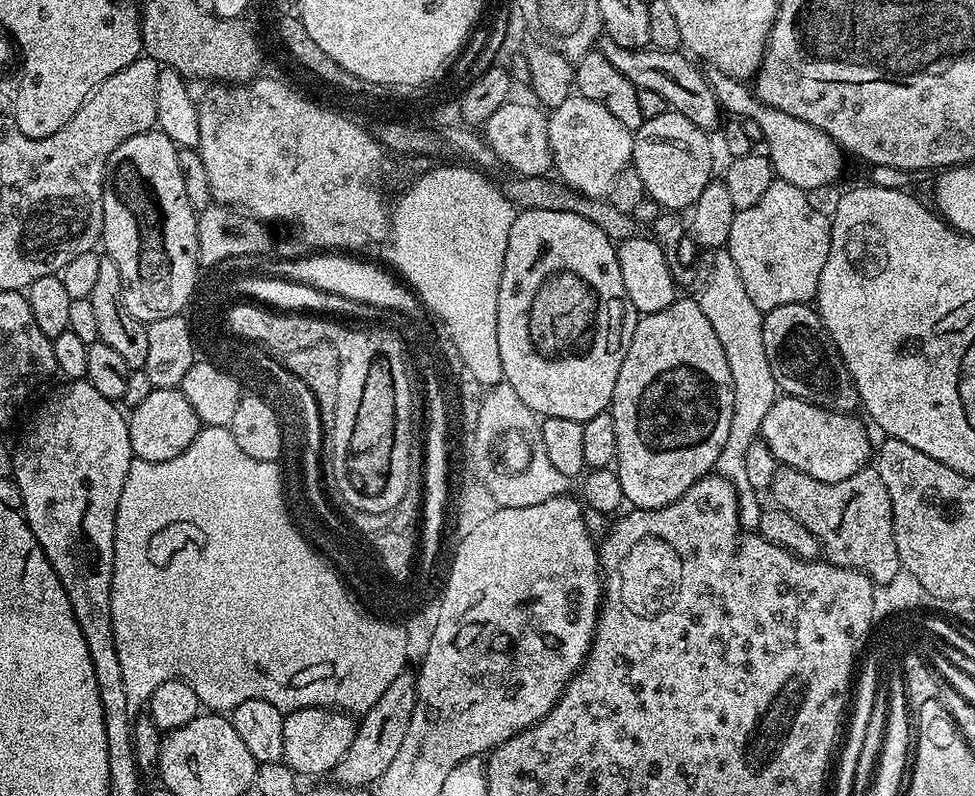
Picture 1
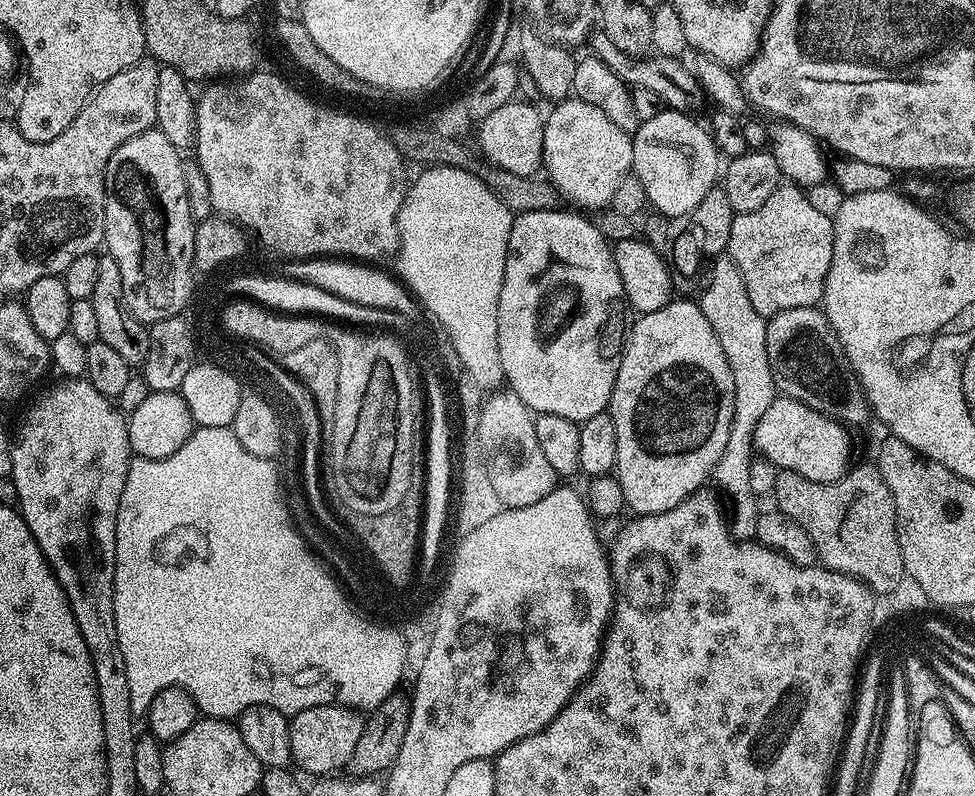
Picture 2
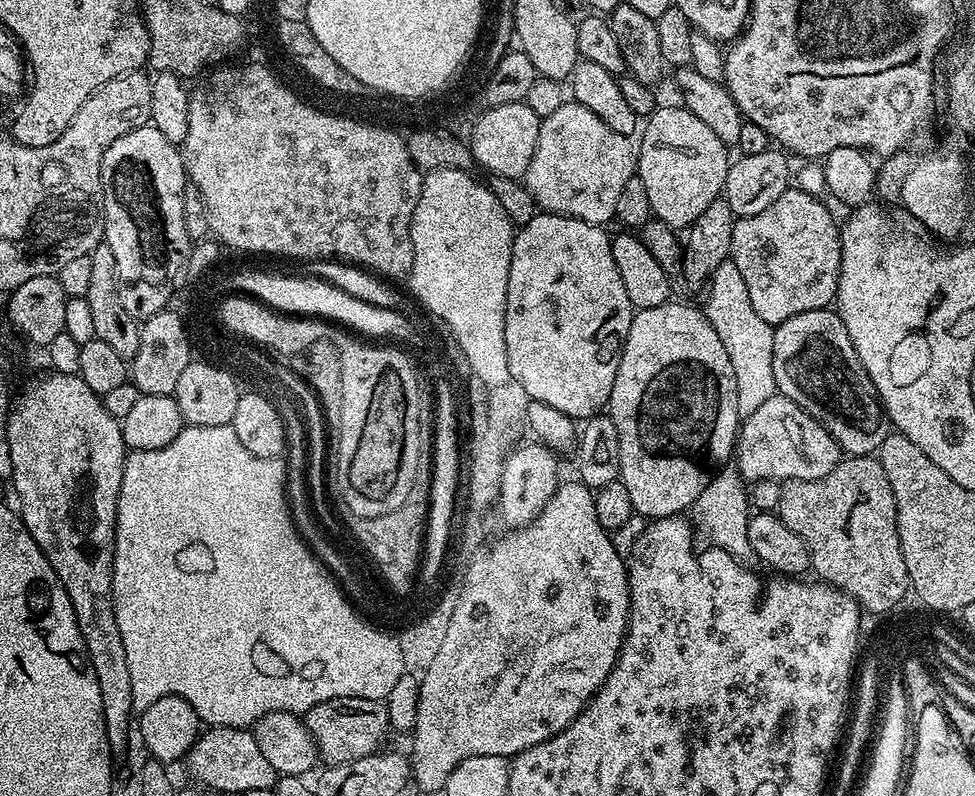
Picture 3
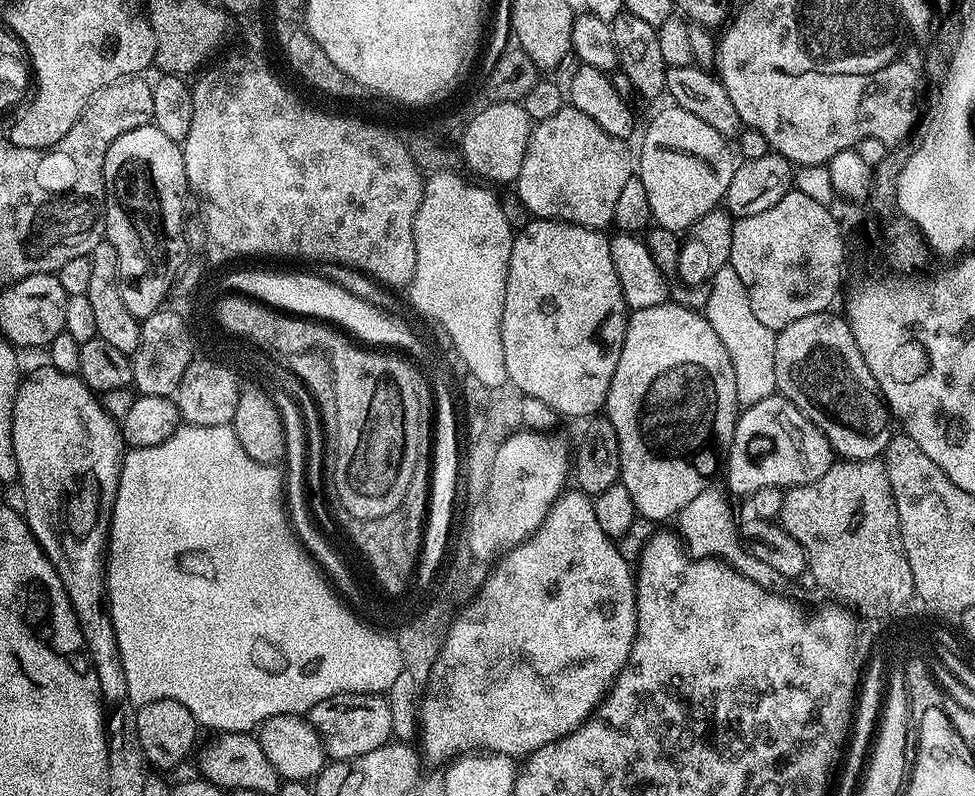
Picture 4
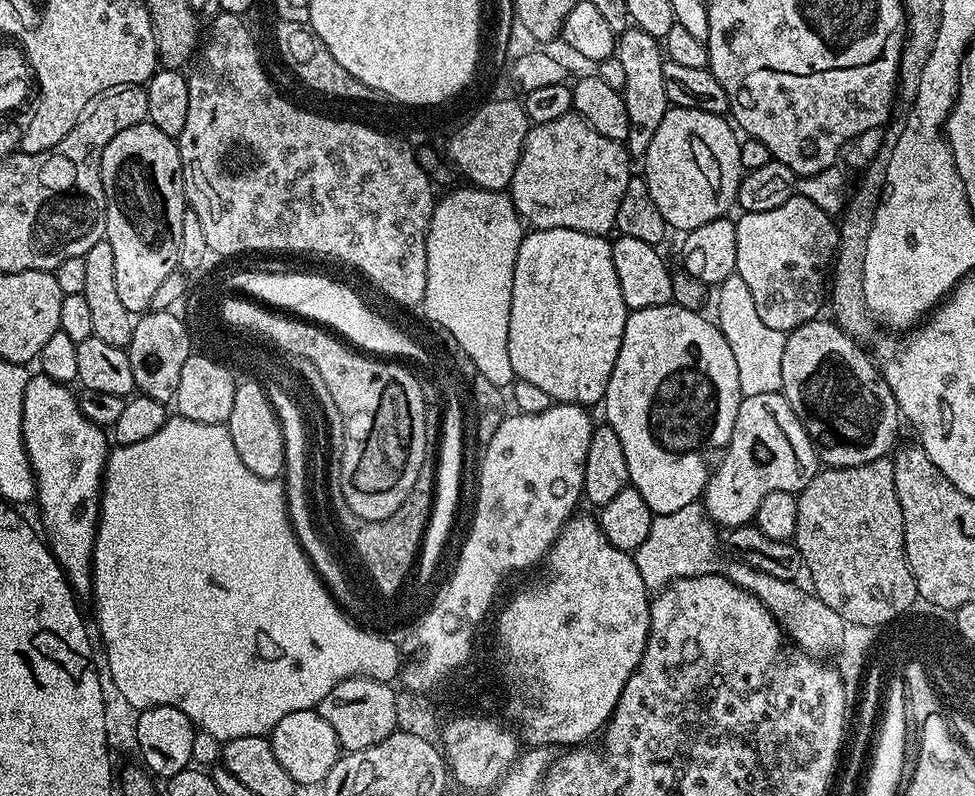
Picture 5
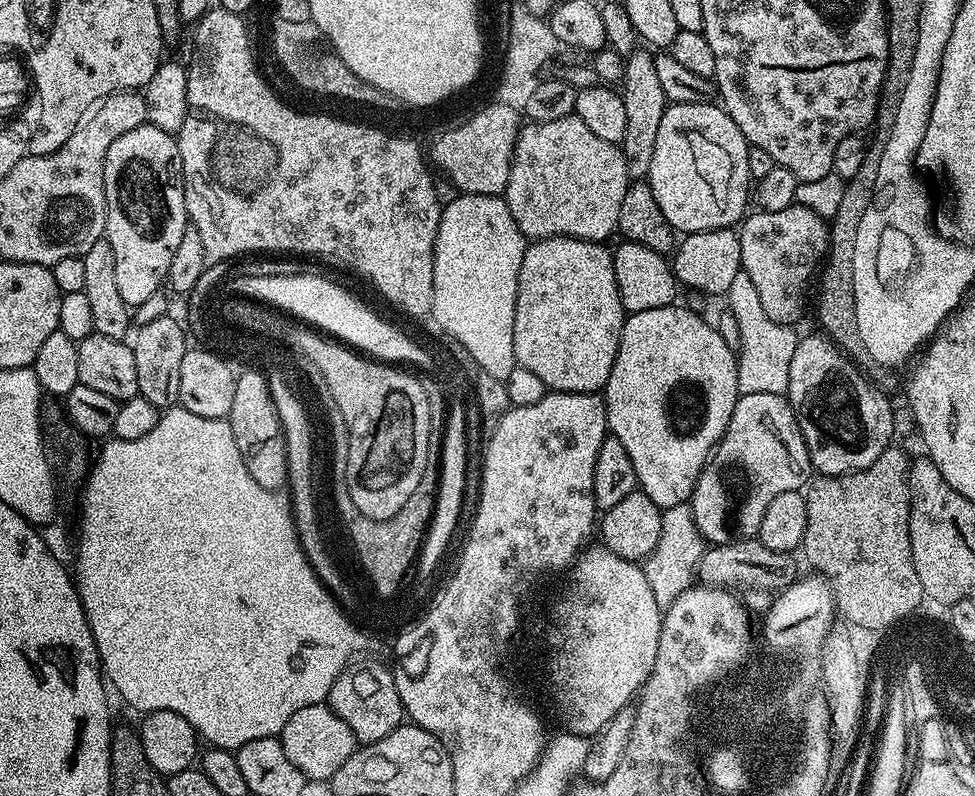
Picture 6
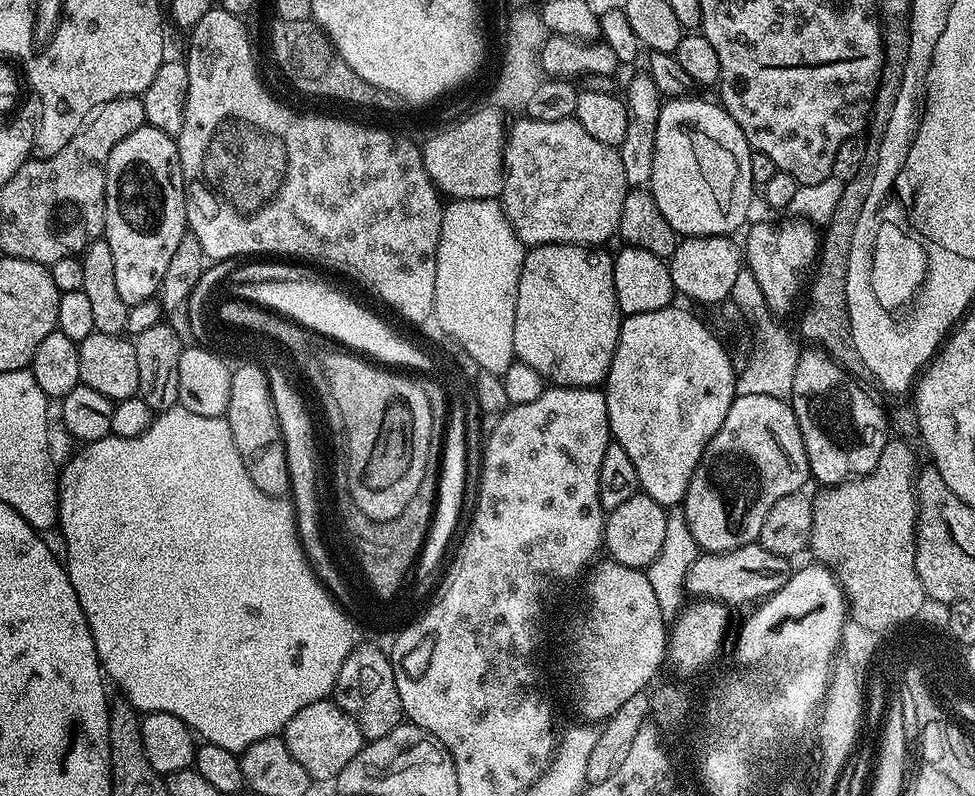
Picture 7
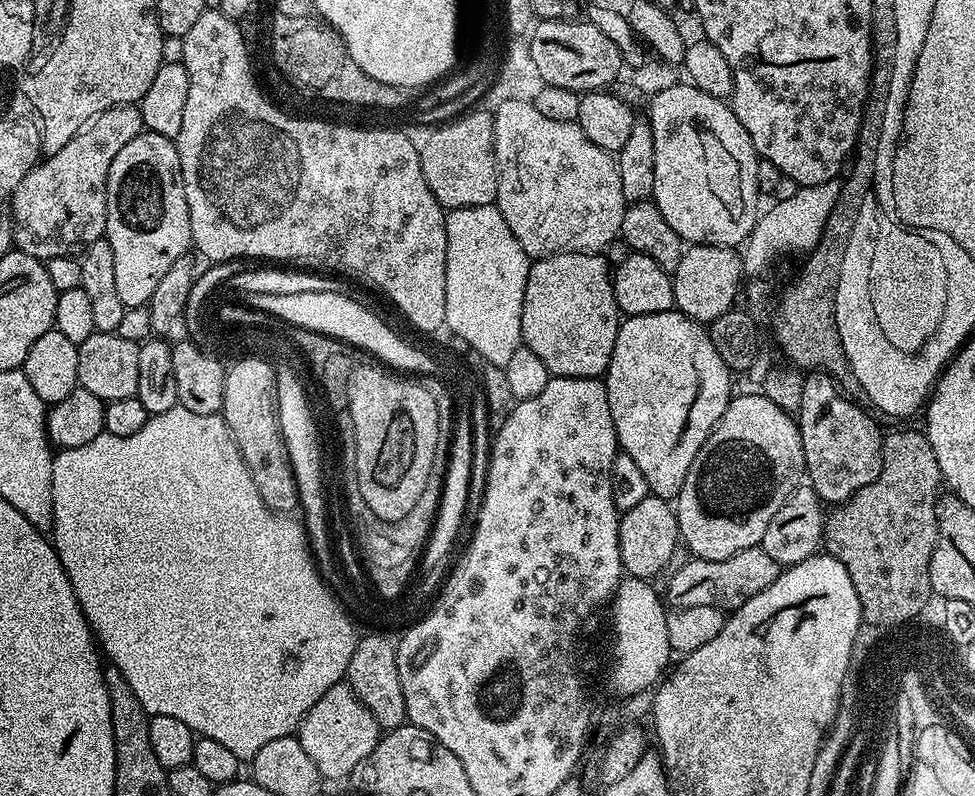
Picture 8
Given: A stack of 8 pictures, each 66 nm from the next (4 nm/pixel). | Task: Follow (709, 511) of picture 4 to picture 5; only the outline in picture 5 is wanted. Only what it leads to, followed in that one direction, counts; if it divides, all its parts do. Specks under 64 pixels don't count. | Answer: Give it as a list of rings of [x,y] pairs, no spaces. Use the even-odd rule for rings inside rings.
[[[700,502],[682,506],[682,510],[674,510],[674,514],[653,515],[650,534],[646,534],[646,542],[642,542],[642,546],[638,546],[634,553],[638,574],[642,574],[644,585],[650,590],[659,590],[668,587],[673,580],[707,576],[719,569],[730,582],[754,594],[754,598],[758,598],[758,602],[770,610],[772,617],[790,637],[791,643],[801,651],[820,658],[825,655],[823,652],[832,652],[845,643],[840,616],[834,614],[834,610],[830,610],[826,602],[822,602],[807,587],[799,588],[799,583],[754,570],[739,558],[724,560],[720,564],[716,547],[722,544],[722,540],[716,537],[716,532],[717,525],[713,524],[708,511]],[[719,564],[720,568],[716,568]]]

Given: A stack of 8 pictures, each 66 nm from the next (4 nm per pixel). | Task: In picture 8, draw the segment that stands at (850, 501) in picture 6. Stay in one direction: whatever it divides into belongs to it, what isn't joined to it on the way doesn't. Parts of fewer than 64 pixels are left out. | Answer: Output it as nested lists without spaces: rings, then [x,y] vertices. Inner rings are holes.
[[[904,428],[901,432],[887,433],[884,436],[884,462],[880,470],[880,476],[874,478],[874,482],[862,486],[862,490],[858,490],[850,499],[839,506],[833,507],[827,513],[824,522],[823,547],[826,549],[827,555],[838,558],[838,562],[842,562],[842,566],[846,566],[846,574],[850,574],[850,582],[854,582],[854,590],[859,590],[861,599],[865,599],[866,604],[870,606],[870,614],[874,617],[902,618],[907,616],[912,622],[916,620],[916,617],[912,615],[914,610],[918,613],[925,611],[924,603],[927,602],[928,596],[933,595],[928,567],[930,566],[930,554],[934,554],[934,546],[936,545],[936,502],[938,493],[941,491],[939,488],[942,488],[942,481],[938,470],[938,458],[934,458],[934,450],[930,446],[927,435],[923,431],[915,432],[912,428]]]

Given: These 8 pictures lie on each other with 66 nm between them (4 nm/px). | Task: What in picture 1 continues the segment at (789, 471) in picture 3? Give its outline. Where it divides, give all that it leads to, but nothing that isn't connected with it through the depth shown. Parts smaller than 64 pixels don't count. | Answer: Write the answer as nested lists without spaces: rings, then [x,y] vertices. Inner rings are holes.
[[[784,394],[777,398],[774,406],[770,406],[766,418],[762,418],[758,436],[770,450],[770,454],[774,454],[777,465],[802,470],[802,474],[810,474],[810,478],[818,478],[818,482],[842,482],[861,472],[874,456],[874,440],[872,444],[864,429],[865,421],[855,420],[856,418],[847,412],[831,412],[821,404],[811,404],[809,400]]]

